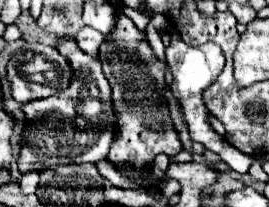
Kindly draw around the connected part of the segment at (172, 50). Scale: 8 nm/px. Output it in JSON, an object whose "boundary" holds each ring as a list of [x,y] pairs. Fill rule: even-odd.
{"boundary":[[[173,28],[171,32],[171,44],[167,46],[165,50],[167,54],[167,64],[171,66],[171,72],[173,72],[173,84],[171,84],[171,90],[173,94],[181,100],[181,106],[185,110],[185,118],[187,118],[187,126],[189,126],[189,134],[191,134],[191,140],[193,142],[201,142],[205,148],[209,148],[211,152],[219,154],[223,162],[229,164],[231,170],[235,172],[241,172],[245,174],[253,162],[251,156],[239,152],[236,148],[233,148],[223,136],[219,136],[207,122],[207,108],[203,104],[203,90],[207,86],[211,86],[215,82],[215,76],[219,76],[219,72],[223,70],[223,64],[225,64],[225,56],[219,46],[213,42],[200,45],[200,47],[187,46],[183,40],[181,40],[181,34],[177,28]]]}

